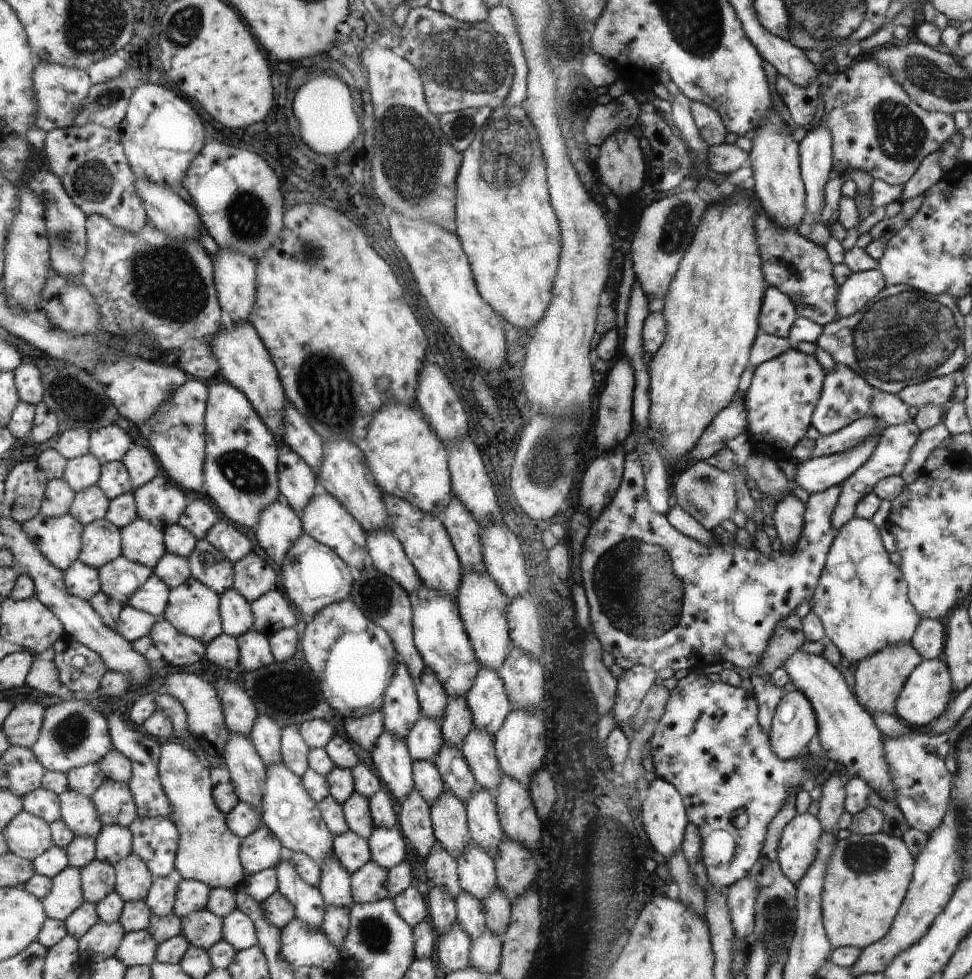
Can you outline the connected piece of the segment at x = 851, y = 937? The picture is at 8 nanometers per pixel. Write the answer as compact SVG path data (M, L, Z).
M884 831L868 835L850 835L846 839L837 839L836 844L838 842L840 848L836 848L836 860L832 860L832 872L828 872L828 892L824 892L823 924L828 924L827 937L834 948L856 947L864 950L888 934L910 886L914 858L908 852L902 838L890 836Z

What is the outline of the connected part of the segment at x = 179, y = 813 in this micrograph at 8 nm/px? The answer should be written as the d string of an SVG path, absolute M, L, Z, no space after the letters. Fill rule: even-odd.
M174 742L166 743L162 748L162 762L160 762L161 779L172 803L172 822L178 825L178 830L182 834L180 838L180 850L176 858L176 868L183 879L201 880L214 888L228 888L236 891L244 884L246 872L240 864L240 844L242 839L238 834L232 832L232 827L228 824L228 815L220 810L216 804L214 792L214 780L212 780L212 770L210 763L205 758L199 758L184 744Z

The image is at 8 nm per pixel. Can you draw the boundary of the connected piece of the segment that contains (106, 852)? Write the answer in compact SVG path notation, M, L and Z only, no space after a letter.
M105 825L96 842L97 859L108 864L120 864L134 852L134 832L131 827Z

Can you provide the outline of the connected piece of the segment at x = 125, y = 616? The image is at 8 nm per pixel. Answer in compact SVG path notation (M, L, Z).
M126 605L118 624L118 632L130 642L142 640L151 634L161 618L132 605Z

